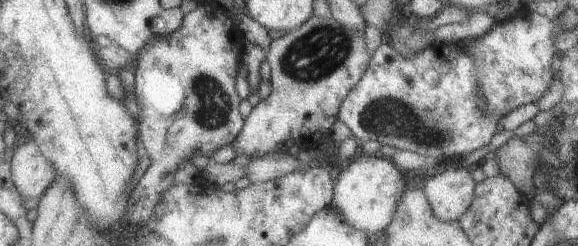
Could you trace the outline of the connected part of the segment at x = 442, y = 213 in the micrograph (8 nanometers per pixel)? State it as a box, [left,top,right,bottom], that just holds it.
[425,167,479,221]

